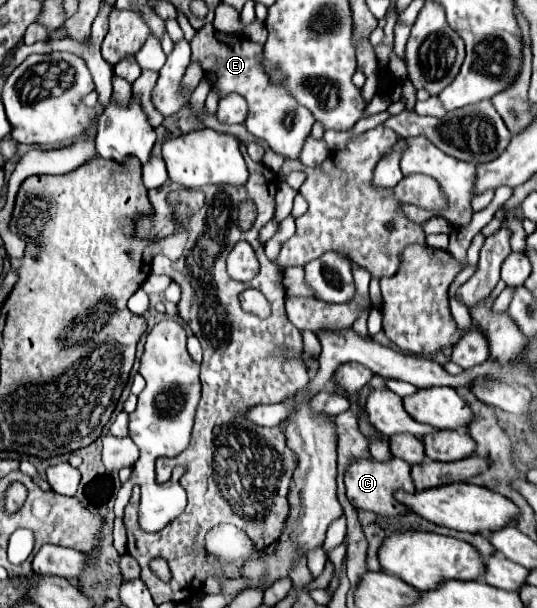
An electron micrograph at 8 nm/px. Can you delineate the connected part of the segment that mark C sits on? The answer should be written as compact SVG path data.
M355 458L351 460L347 472L345 472L345 486L347 486L347 498L355 508L361 510L371 510L379 516L397 516L397 514L405 514L407 508L403 504L399 504L393 498L395 490L405 490L405 492L415 492L413 480L411 480L411 466L399 458L391 458L387 462L377 462L371 458Z

